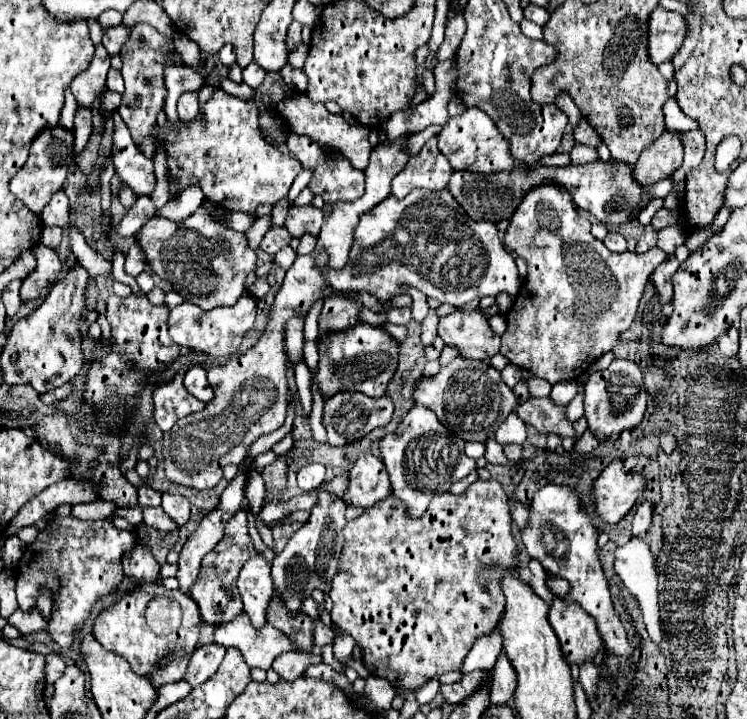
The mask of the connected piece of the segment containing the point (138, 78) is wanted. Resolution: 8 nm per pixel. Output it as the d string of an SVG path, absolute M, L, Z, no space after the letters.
M137 24L129 36L129 42L121 50L121 60L123 60L123 80L125 80L125 92L121 98L121 106L117 108L119 116L123 122L129 126L129 132L137 144L137 148L149 156L149 160L155 158L155 142L153 142L153 126L157 120L157 114L165 108L165 98L167 98L167 86L165 86L165 68L167 68L167 58L173 54L173 60L177 66L183 66L181 56L177 54L173 46L173 38L167 38L165 34L157 32L149 24Z

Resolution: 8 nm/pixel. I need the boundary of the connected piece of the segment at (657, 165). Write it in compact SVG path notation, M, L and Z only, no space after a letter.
M663 130L661 138L649 144L635 164L633 176L641 186L653 186L663 176L675 172L683 162L683 138L675 130Z

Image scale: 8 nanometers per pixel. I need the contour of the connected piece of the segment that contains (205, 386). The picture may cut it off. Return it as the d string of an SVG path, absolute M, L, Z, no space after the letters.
M199 366L189 368L187 374L185 374L183 384L197 400L201 400L201 402L211 402L213 400L213 388L209 386L205 368L199 368Z

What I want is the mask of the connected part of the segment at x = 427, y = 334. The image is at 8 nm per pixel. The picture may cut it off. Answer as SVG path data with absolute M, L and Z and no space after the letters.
M431 308L429 310L429 314L425 316L425 320L423 320L423 324L421 324L421 340L423 340L423 344L433 344L433 340L435 340L435 336L437 336L437 314L435 314L435 310Z

